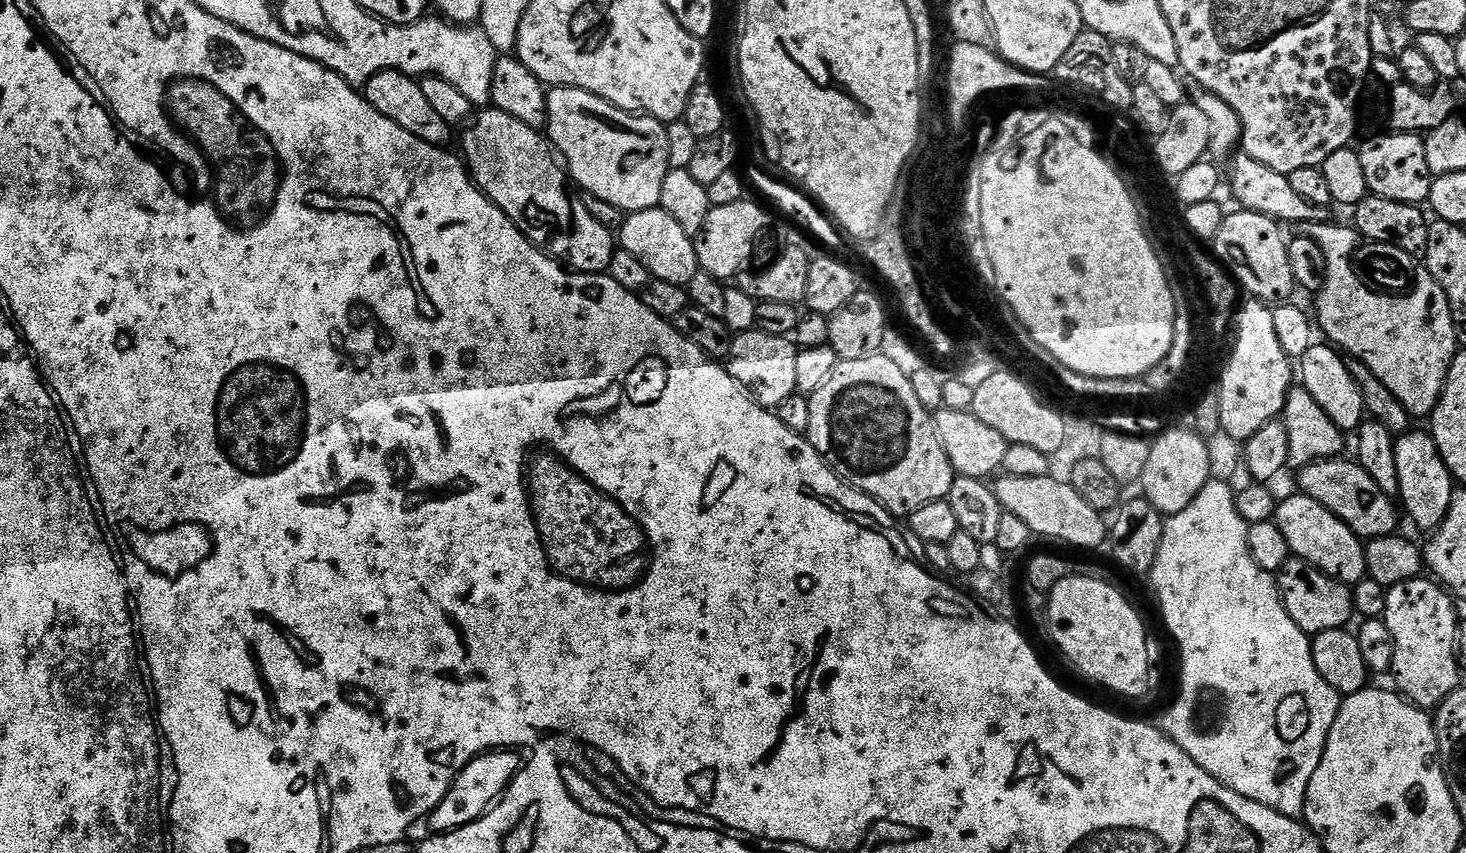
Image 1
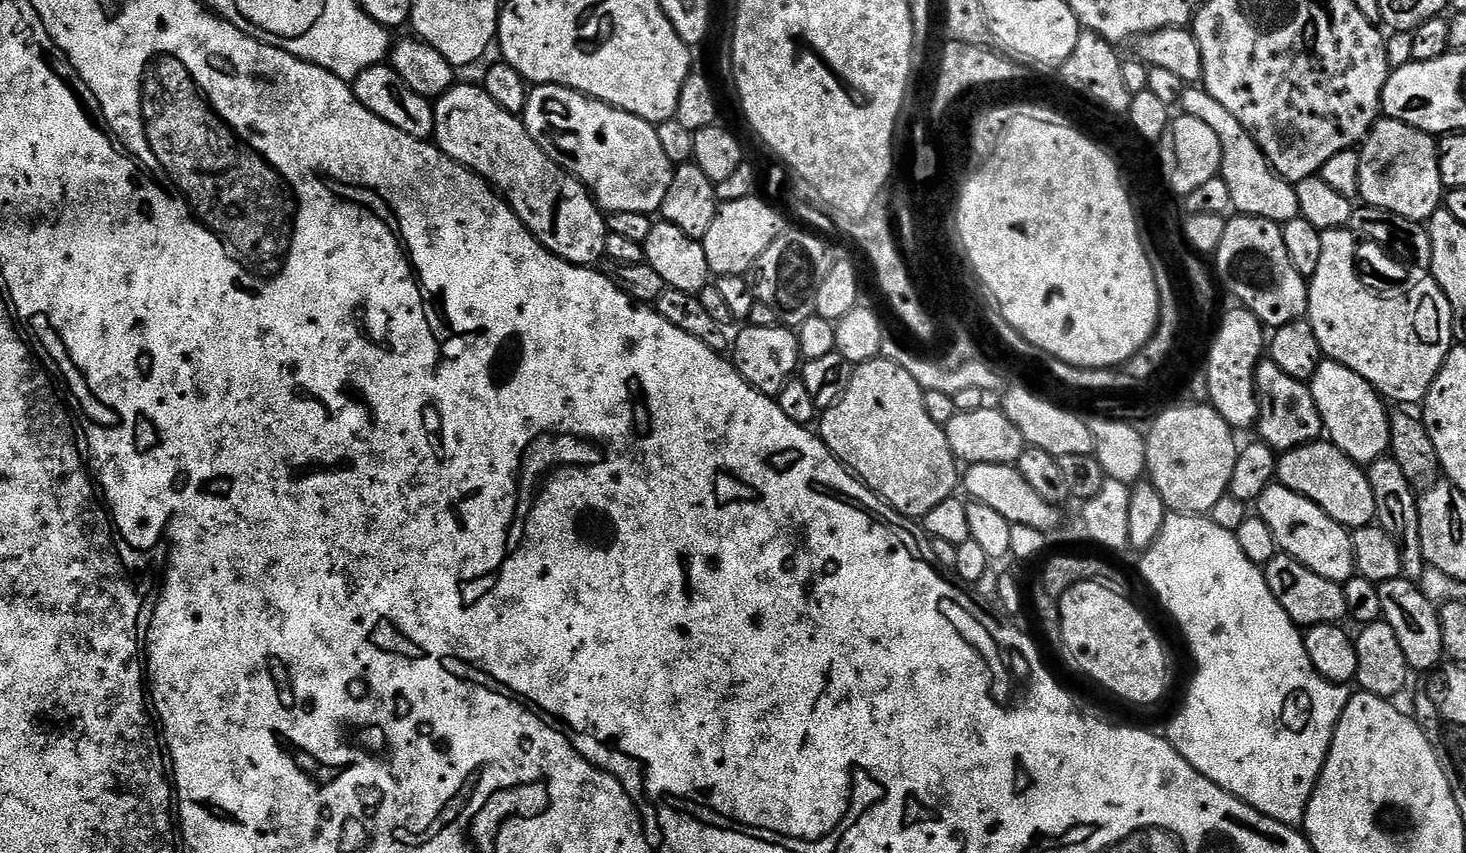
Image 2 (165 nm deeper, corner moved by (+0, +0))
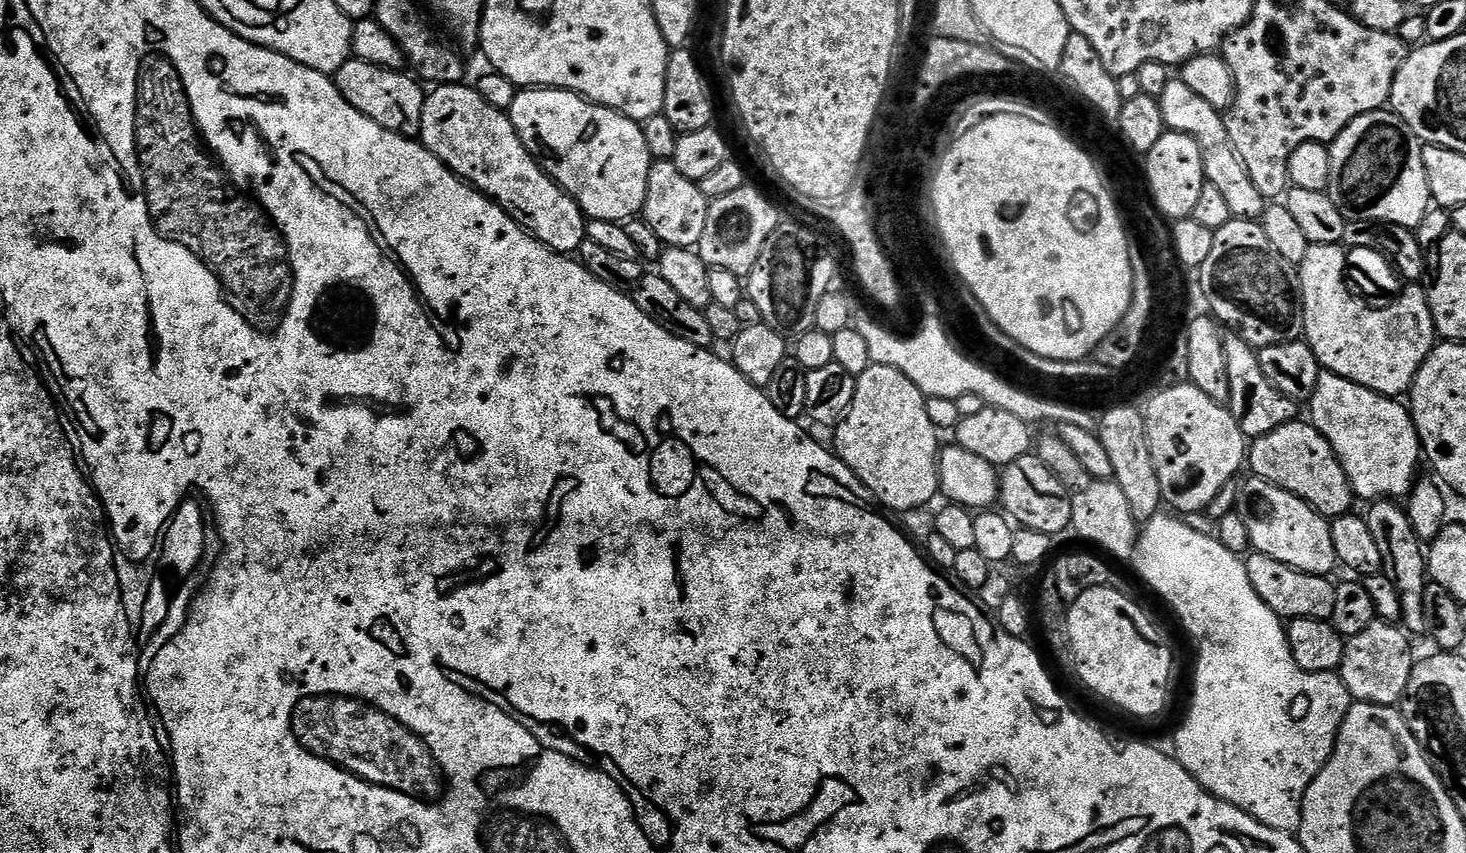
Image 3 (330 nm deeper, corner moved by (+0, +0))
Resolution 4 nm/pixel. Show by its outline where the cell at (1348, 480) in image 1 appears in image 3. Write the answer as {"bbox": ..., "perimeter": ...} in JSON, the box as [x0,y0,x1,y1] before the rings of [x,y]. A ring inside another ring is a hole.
{"bbox":[1246,418,1354,518],"perimeter":[[[1297,418],[1290,424],[1270,430],[1262,438],[1251,441],[1246,464],[1253,477],[1270,482],[1298,498],[1302,498],[1325,518],[1347,516],[1353,511],[1354,493],[1330,442],[1311,422]]]}

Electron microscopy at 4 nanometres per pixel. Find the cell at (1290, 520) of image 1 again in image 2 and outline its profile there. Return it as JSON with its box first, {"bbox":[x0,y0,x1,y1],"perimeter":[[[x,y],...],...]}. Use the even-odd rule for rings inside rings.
{"bbox":[1254,482,1356,584],"perimeter":[[[1272,482],[1262,490],[1254,507],[1283,555],[1302,562],[1302,566],[1314,570],[1314,574],[1322,574],[1322,578],[1330,578],[1339,584],[1356,572],[1352,532],[1314,506],[1310,498],[1302,498],[1302,494],[1294,494],[1294,490],[1286,490],[1286,486]]]}

